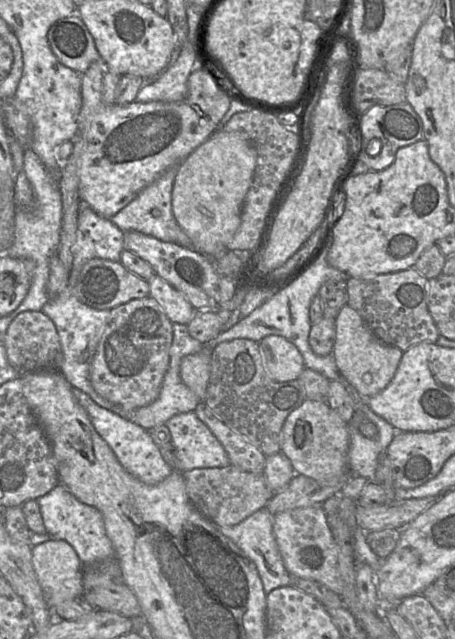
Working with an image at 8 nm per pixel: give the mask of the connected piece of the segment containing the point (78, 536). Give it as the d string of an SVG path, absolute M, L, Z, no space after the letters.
M57 485L49 493L37 499L37 501L46 533L31 533L29 544L32 547L50 539L63 540L73 547L84 566L115 558L115 551L106 534L102 514L96 508L78 501L62 485Z

